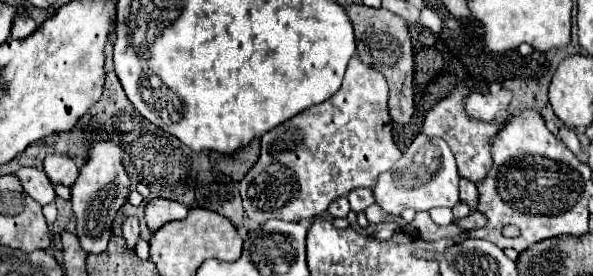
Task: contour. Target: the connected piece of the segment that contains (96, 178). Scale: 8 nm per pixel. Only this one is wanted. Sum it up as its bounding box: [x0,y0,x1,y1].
[72,141,130,253]

